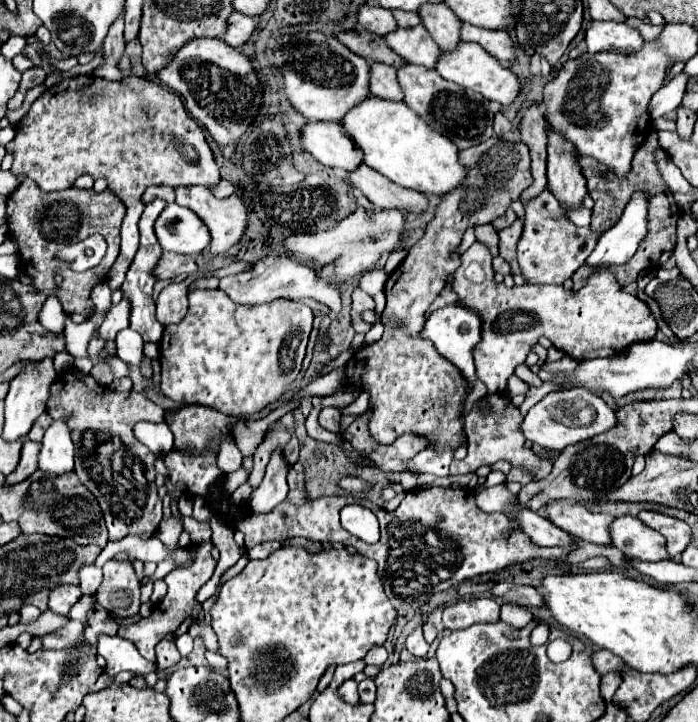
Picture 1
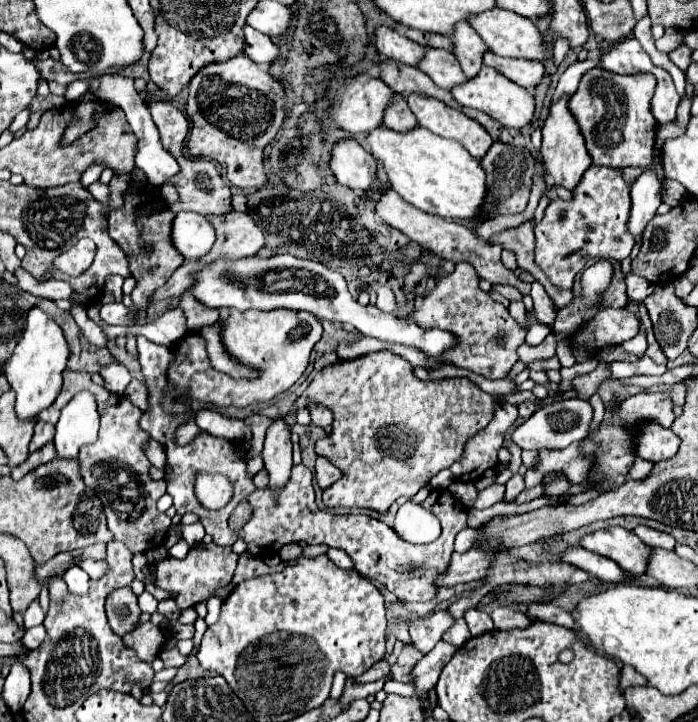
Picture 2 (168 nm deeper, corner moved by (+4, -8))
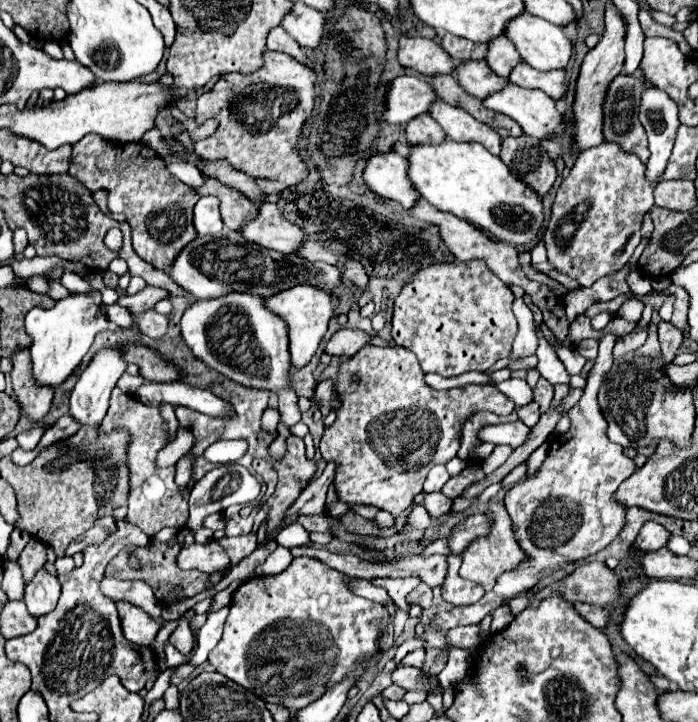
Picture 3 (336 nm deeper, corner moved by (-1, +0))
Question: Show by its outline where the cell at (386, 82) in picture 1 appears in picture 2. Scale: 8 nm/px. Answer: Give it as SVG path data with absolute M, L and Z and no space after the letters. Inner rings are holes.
M397 95L395 103L385 111L385 127L391 131L411 131L415 125L417 121L407 105L407 99L403 95Z

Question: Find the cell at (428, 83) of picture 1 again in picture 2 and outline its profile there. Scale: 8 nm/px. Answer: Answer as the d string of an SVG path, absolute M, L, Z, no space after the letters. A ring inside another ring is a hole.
M409 95L409 107L417 117L417 123L431 133L459 141L473 157L481 159L493 145L491 135L473 119L467 119L461 111L447 107L443 101Z

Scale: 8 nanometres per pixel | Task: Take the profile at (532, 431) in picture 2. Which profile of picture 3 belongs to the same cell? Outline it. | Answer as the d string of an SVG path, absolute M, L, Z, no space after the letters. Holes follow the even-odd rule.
M514 421L514 423L504 423L504 425L492 425L492 427L484 427L478 437L482 441L488 441L488 443L504 443L504 445L510 445L512 449L518 449L520 445L526 443L530 435L530 427L526 427L522 421Z

